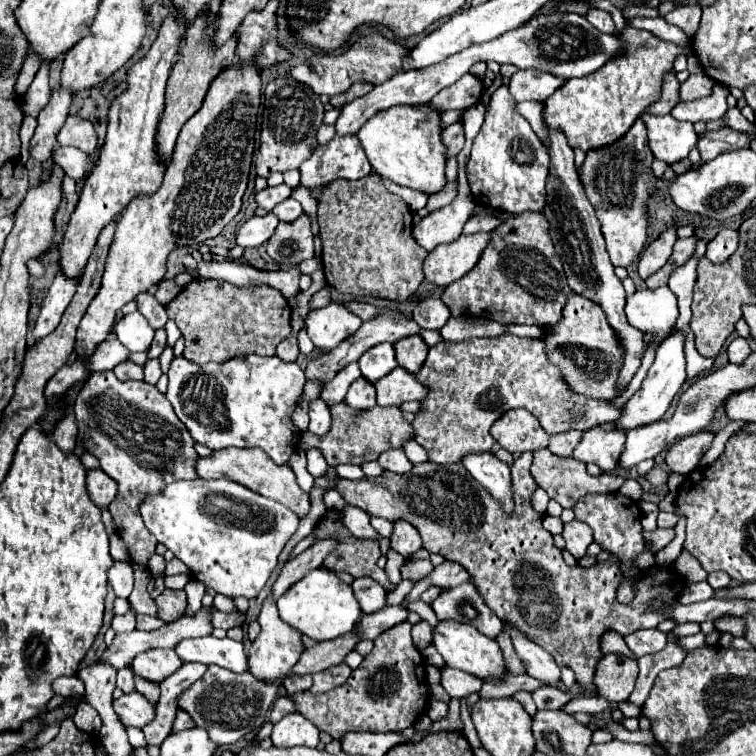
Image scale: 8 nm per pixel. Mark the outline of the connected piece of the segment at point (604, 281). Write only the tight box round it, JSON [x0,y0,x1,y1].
[542,130,644,388]

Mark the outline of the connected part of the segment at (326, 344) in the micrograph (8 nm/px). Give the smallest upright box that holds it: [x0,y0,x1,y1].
[306,302,362,350]

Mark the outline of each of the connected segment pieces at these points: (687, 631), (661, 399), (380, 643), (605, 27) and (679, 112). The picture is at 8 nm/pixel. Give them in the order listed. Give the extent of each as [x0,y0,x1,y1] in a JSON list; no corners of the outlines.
[[671,622,700,636],[616,330,686,430],[290,622,428,740],[586,10,616,34],[672,84,730,122]]

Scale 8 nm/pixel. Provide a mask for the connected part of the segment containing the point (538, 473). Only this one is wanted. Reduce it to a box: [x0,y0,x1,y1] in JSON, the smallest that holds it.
[530,448,624,508]

